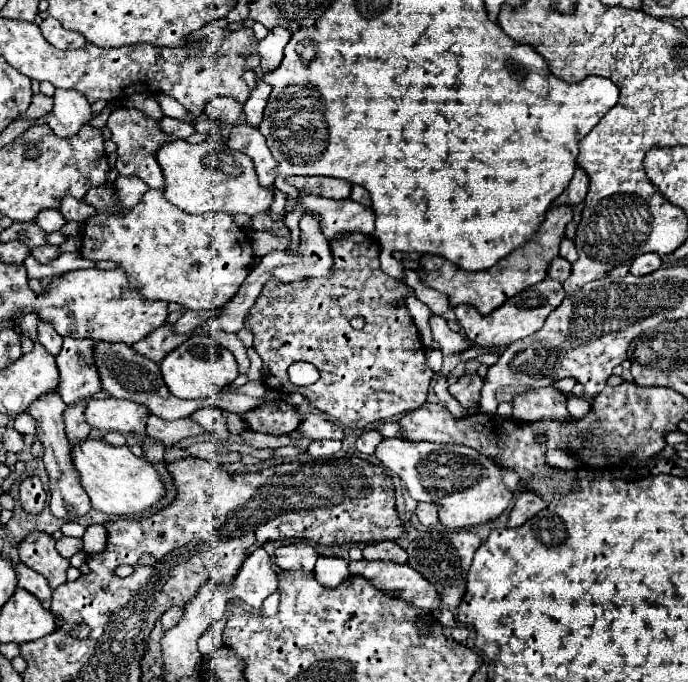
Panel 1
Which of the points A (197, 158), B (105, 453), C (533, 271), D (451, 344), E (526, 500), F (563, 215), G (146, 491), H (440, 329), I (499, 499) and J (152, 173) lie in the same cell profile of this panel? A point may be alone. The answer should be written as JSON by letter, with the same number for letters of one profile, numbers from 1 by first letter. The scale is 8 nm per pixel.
{"A":1,"B":2,"C":3,"D":4,"E":5,"F":3,"G":2,"H":4,"I":6,"J":7}

